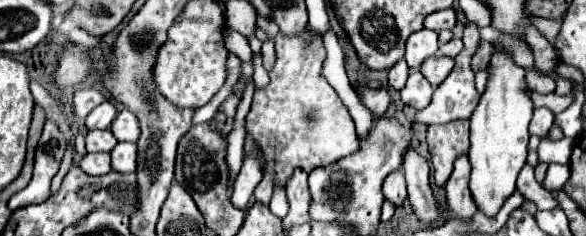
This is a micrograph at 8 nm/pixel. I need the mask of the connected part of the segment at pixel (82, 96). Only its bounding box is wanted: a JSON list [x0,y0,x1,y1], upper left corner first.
[72,88,106,118]

